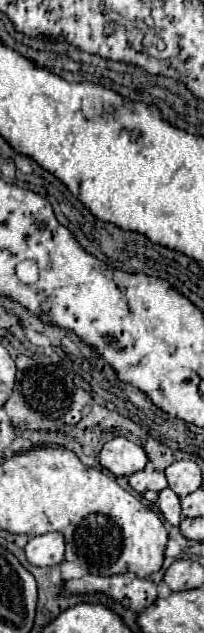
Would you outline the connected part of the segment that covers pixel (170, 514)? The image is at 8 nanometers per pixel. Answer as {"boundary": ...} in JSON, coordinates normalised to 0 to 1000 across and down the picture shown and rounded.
{"boundary":[[[794,773],[775,779],[765,798],[775,798],[784,810],[804,814],[804,820],[833,829],[873,829],[892,823],[892,814],[882,814],[882,788],[873,788],[873,782],[843,773]]]}

